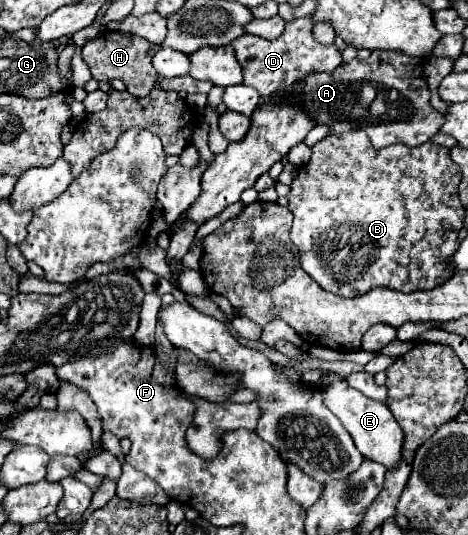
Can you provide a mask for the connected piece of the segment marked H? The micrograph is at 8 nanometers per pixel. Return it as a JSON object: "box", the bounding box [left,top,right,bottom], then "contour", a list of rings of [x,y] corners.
{"box":[82,29,212,97],"contour":[[[106,29],[106,31],[98,33],[96,39],[90,39],[82,47],[82,57],[88,63],[96,61],[96,67],[90,67],[94,79],[98,79],[98,81],[122,79],[128,85],[128,91],[132,95],[136,95],[136,97],[150,95],[154,89],[176,91],[176,93],[204,93],[204,95],[208,95],[208,91],[212,89],[212,83],[208,83],[208,81],[196,81],[190,75],[172,77],[172,79],[164,79],[162,75],[156,75],[156,69],[152,67],[152,55],[156,51],[158,51],[158,45],[148,43],[146,39],[140,39],[140,37],[130,35],[130,33],[118,33],[118,31],[108,31]]]}

